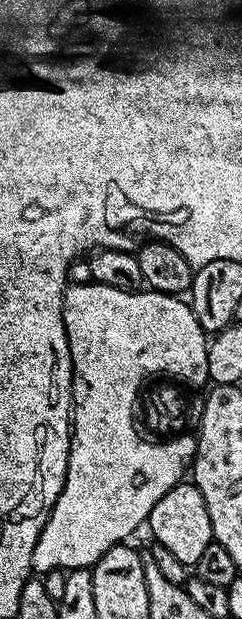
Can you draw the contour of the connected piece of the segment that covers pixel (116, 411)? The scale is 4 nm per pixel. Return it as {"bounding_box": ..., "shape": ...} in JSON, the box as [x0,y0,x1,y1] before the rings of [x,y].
{"bounding_box":[33,283,209,575],"shape":[[[90,283],[87,285],[72,285],[70,284],[65,291],[65,306],[61,308],[61,318],[65,324],[65,334],[69,340],[69,354],[71,355],[71,363],[73,364],[73,408],[71,410],[71,436],[69,438],[69,462],[67,463],[67,475],[65,476],[65,485],[61,488],[61,494],[59,499],[55,503],[55,507],[51,511],[51,515],[47,519],[47,523],[41,529],[41,534],[39,535],[39,543],[35,543],[35,551],[33,552],[33,573],[37,575],[45,575],[41,573],[49,573],[52,569],[61,569],[60,571],[68,571],[70,569],[89,569],[90,567],[97,564],[97,560],[105,554],[107,550],[112,547],[112,545],[120,545],[122,543],[128,542],[130,540],[129,536],[136,531],[137,528],[144,526],[149,520],[151,511],[155,507],[155,503],[159,503],[159,499],[163,499],[163,495],[167,495],[167,491],[171,491],[171,487],[182,484],[183,478],[181,477],[190,472],[191,466],[193,464],[193,456],[197,450],[197,439],[196,436],[192,437],[190,441],[173,441],[173,445],[137,445],[137,437],[133,437],[133,429],[129,429],[129,401],[133,401],[133,389],[137,389],[137,381],[141,381],[141,373],[146,371],[151,371],[153,369],[169,369],[169,373],[181,373],[181,377],[189,377],[189,382],[194,387],[200,387],[201,384],[206,384],[209,381],[209,372],[207,371],[207,351],[209,346],[207,344],[207,334],[204,329],[202,329],[199,319],[195,319],[193,314],[193,306],[188,300],[182,299],[180,296],[174,295],[172,293],[155,293],[152,291],[142,291],[139,293],[132,293],[131,291],[119,291],[115,287],[103,287],[102,285],[96,283]]]}

